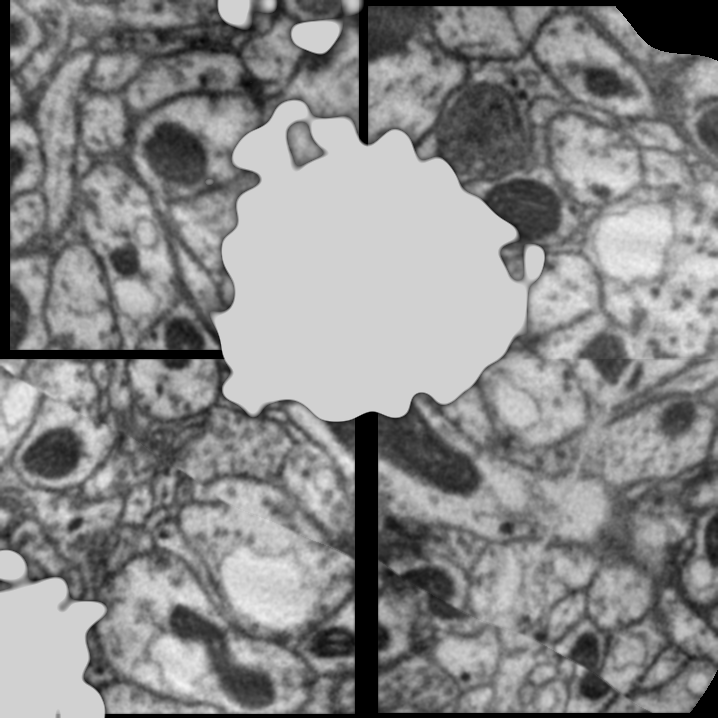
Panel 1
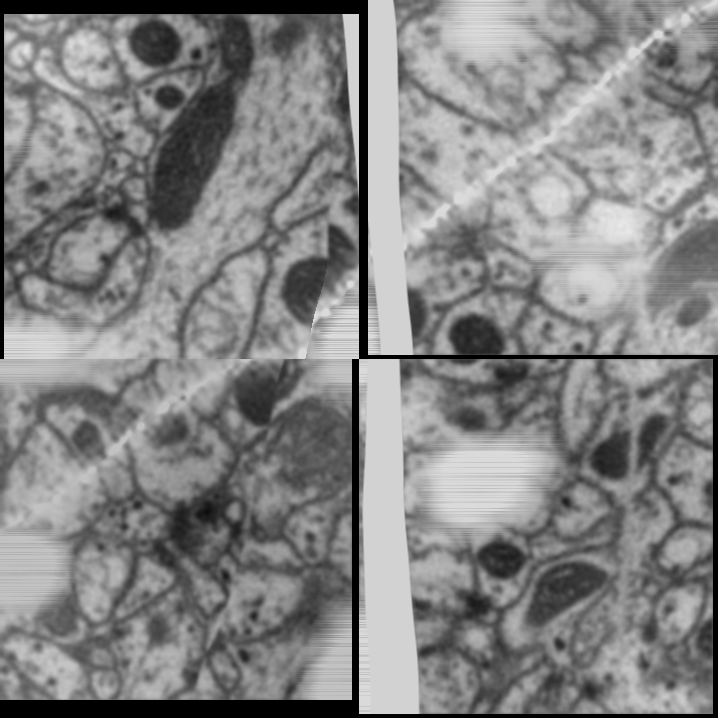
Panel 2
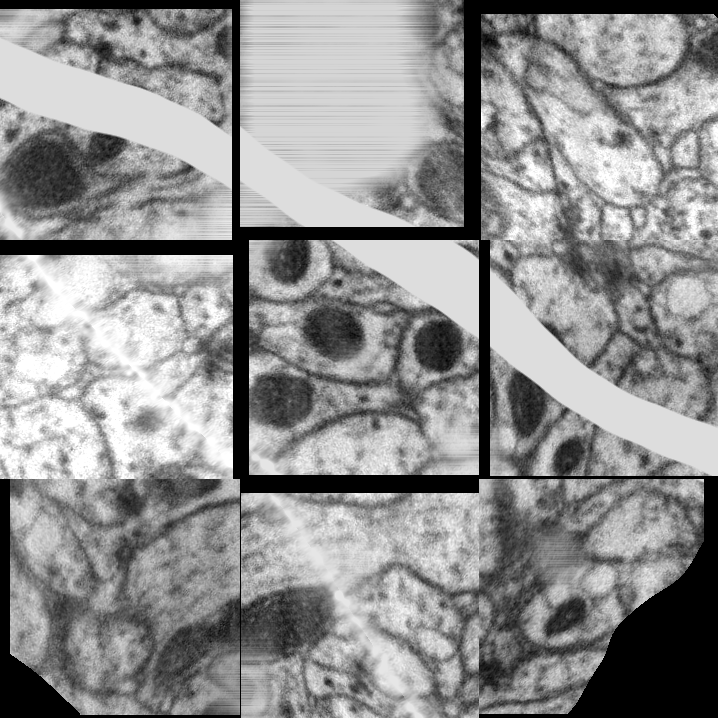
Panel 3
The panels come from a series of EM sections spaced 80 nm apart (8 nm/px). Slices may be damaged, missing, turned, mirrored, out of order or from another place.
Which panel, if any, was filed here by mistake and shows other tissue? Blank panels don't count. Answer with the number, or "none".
none

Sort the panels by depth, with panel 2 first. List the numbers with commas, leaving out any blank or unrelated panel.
2, 3, 1

